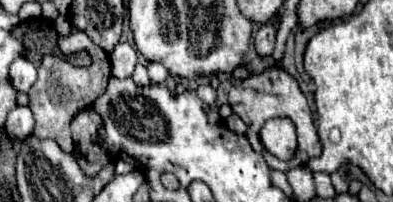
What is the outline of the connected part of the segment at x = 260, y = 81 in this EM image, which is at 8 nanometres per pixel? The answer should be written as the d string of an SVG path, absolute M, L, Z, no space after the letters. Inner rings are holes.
M269 67L267 71L259 73L259 75L253 75L253 77L247 77L245 81L241 81L239 85L235 85L231 91L229 91L229 105L231 109L243 119L243 123L247 125L247 141L251 143L251 147L257 151L257 153L263 153L267 165L271 169L279 169L279 171L289 171L293 167L299 167L299 165L305 165L309 159L313 157L319 157L321 155L321 143L319 143L319 135L317 135L317 129L313 125L313 119L311 119L311 109L305 101L305 95L301 93L297 81L285 73L281 67ZM279 115L285 115L289 117L293 123L295 123L295 129L297 129L297 151L293 155L293 159L289 161L281 161L277 159L275 155L267 153L261 145L261 139L259 139L259 129L263 127L263 123L267 119L275 119Z

